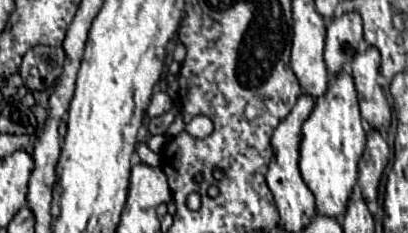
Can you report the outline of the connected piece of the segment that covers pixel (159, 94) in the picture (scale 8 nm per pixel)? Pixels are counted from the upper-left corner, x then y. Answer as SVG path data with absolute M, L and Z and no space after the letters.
M155 91L151 105L147 109L147 115L153 119L153 117L159 117L159 115L165 115L167 111L171 111L171 97L163 91Z

